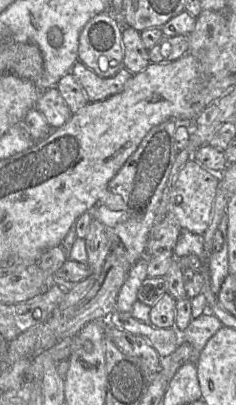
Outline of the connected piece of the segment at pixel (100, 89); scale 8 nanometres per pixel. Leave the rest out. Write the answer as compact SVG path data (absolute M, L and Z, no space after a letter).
M79 60L73 65L71 73L82 86L89 102L101 101L119 93L133 75L129 70L122 67L114 76L103 78Z

